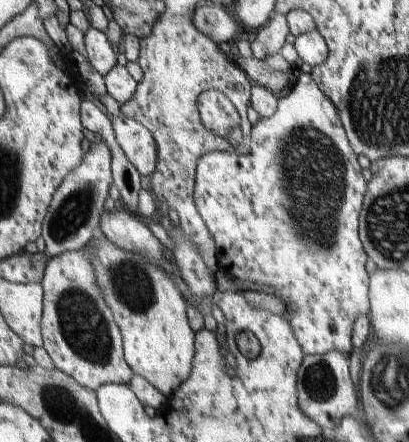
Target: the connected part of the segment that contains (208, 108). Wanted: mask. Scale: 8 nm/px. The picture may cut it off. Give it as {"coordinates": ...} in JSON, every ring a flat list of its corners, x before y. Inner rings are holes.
{"coordinates":[[220,91,204,92,200,96,199,112,204,127,221,140,228,141,226,134,230,129,241,129,242,117,239,109,236,109,231,98]]}

